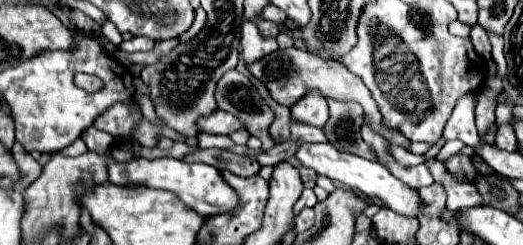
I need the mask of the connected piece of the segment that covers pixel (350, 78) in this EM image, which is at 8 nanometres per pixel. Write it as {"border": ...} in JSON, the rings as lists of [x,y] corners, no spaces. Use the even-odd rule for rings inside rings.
{"border":[[[291,47],[291,49],[277,49],[273,55],[267,55],[265,59],[259,59],[257,63],[247,65],[247,69],[267,85],[267,89],[271,91],[271,97],[281,105],[291,107],[307,91],[319,89],[323,93],[323,97],[331,97],[331,99],[337,99],[337,101],[357,101],[357,103],[361,103],[361,107],[365,109],[365,123],[369,123],[377,133],[381,133],[387,141],[391,141],[395,145],[407,145],[409,143],[399,131],[389,131],[381,125],[381,115],[377,111],[377,103],[373,101],[363,79],[359,75],[353,75],[341,63],[333,63],[333,61],[327,63],[327,61],[319,59],[317,55],[313,55],[309,51]]]}

